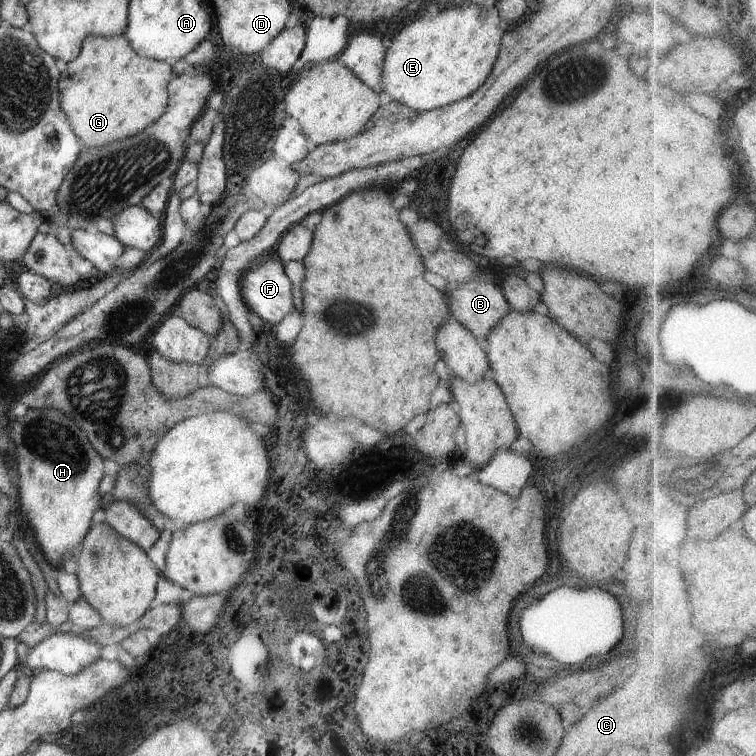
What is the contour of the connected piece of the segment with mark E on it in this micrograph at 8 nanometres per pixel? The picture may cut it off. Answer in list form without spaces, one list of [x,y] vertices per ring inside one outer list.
[[[472,2],[469,6],[454,6],[454,8],[440,10],[438,14],[428,14],[428,12],[426,12],[424,16],[416,18],[414,22],[406,24],[404,28],[400,28],[398,34],[390,38],[391,46],[386,49],[386,56],[384,57],[382,67],[382,88],[384,88],[384,92],[392,98],[392,101],[400,102],[400,104],[404,104],[420,112],[428,112],[434,110],[434,108],[442,108],[443,106],[454,104],[463,98],[468,98],[470,94],[474,94],[474,92],[484,84],[484,81],[488,78],[490,72],[492,72],[492,67],[502,47],[500,38],[502,38],[504,32],[506,32],[505,26],[506,24],[503,22],[502,16],[500,16],[500,12],[495,5],[480,6],[476,4],[476,2]]]

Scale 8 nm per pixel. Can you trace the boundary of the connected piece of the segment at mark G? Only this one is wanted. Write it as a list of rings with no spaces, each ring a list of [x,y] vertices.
[[[124,35],[108,38],[86,36],[81,51],[74,60],[67,62],[66,70],[60,73],[58,81],[59,105],[66,114],[72,132],[84,142],[84,146],[104,146],[114,140],[124,140],[128,136],[140,134],[144,128],[154,124],[168,106],[168,83],[175,77],[173,64],[141,57],[134,52]]]

